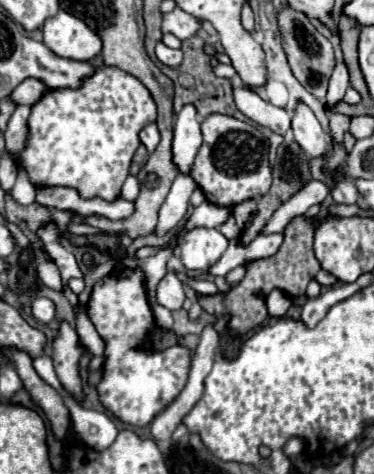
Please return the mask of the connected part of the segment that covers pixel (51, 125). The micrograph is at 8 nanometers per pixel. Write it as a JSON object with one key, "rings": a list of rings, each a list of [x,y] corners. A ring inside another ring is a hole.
{"rings":[[[102,67],[90,79],[84,79],[82,89],[54,89],[32,105],[28,119],[28,145],[18,157],[18,163],[28,171],[36,187],[68,185],[76,187],[82,197],[102,197],[114,201],[128,175],[130,161],[140,145],[138,133],[144,125],[156,121],[156,103],[150,91],[130,73],[118,67]]]}

